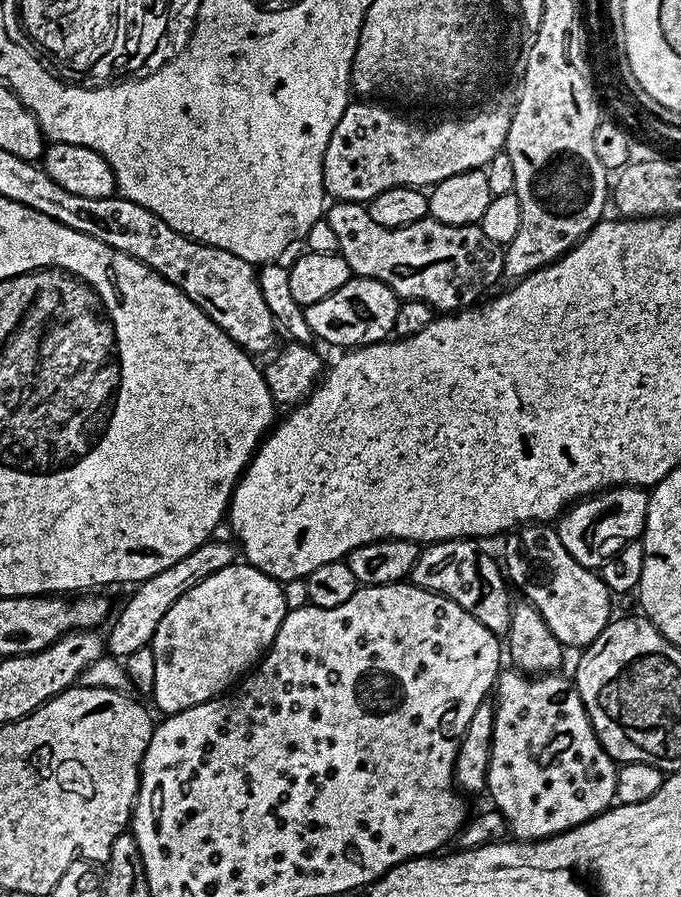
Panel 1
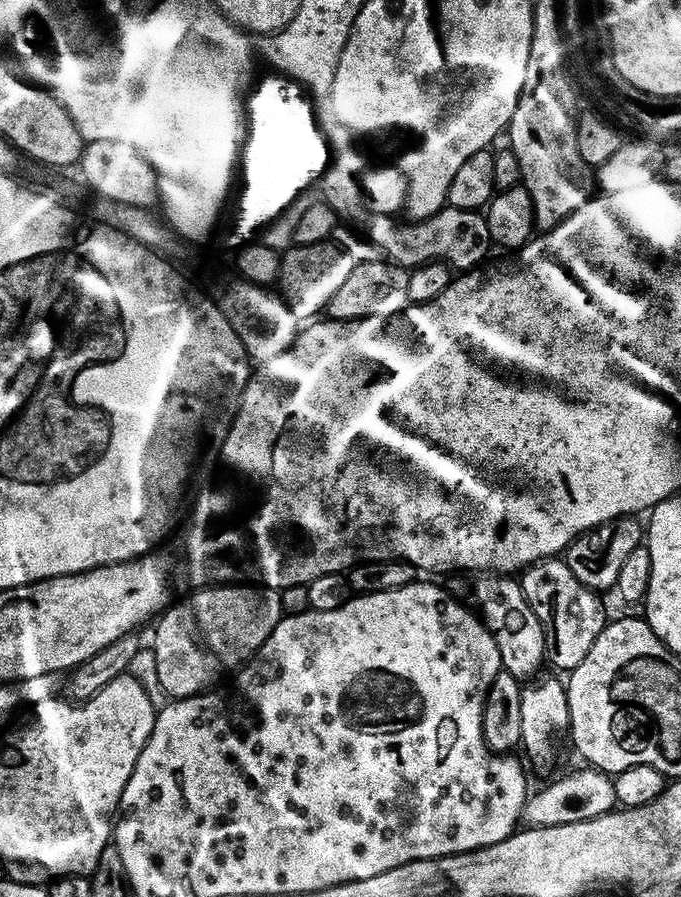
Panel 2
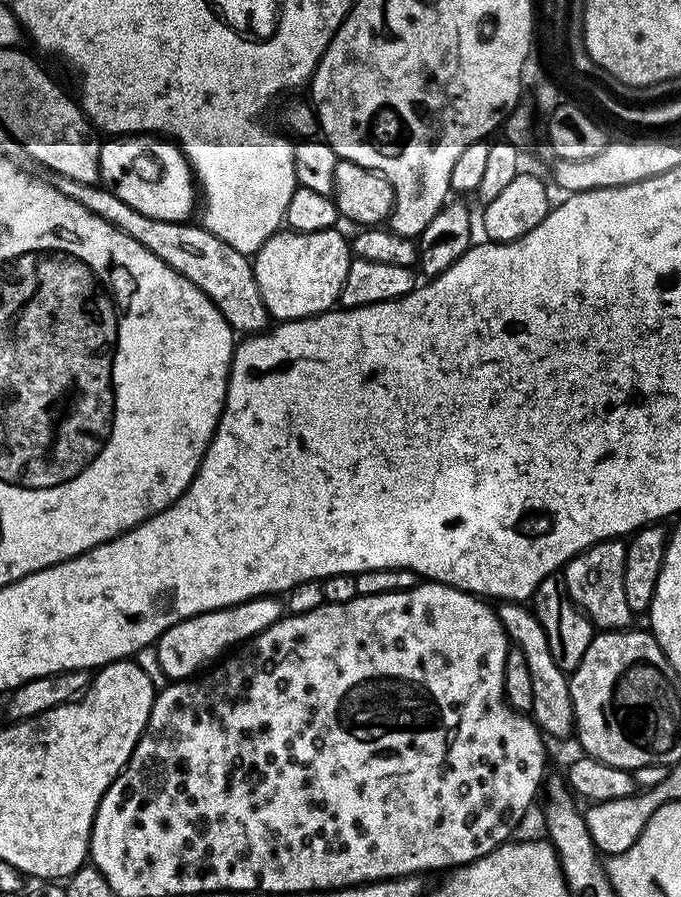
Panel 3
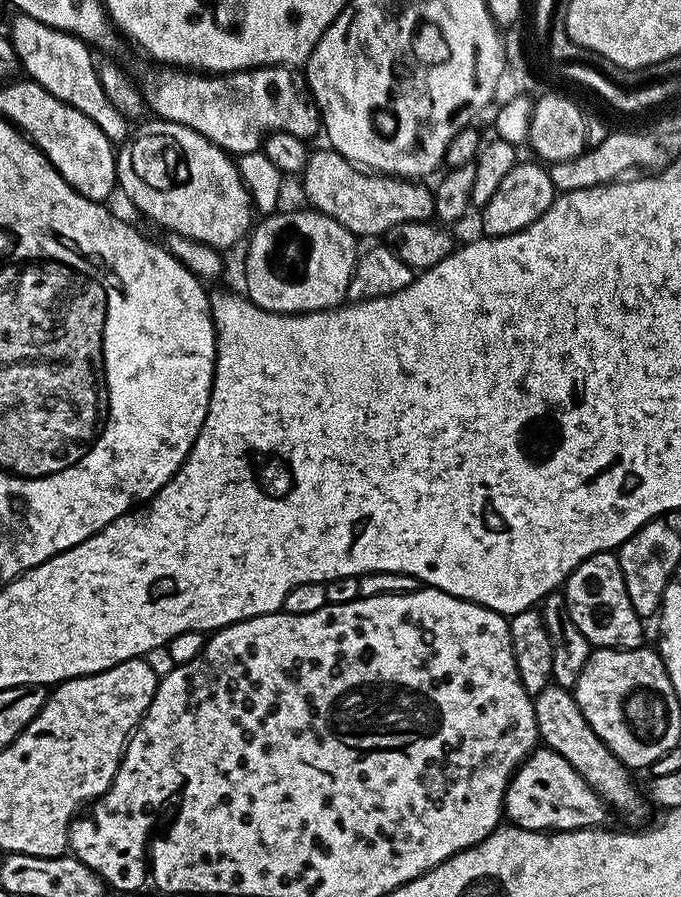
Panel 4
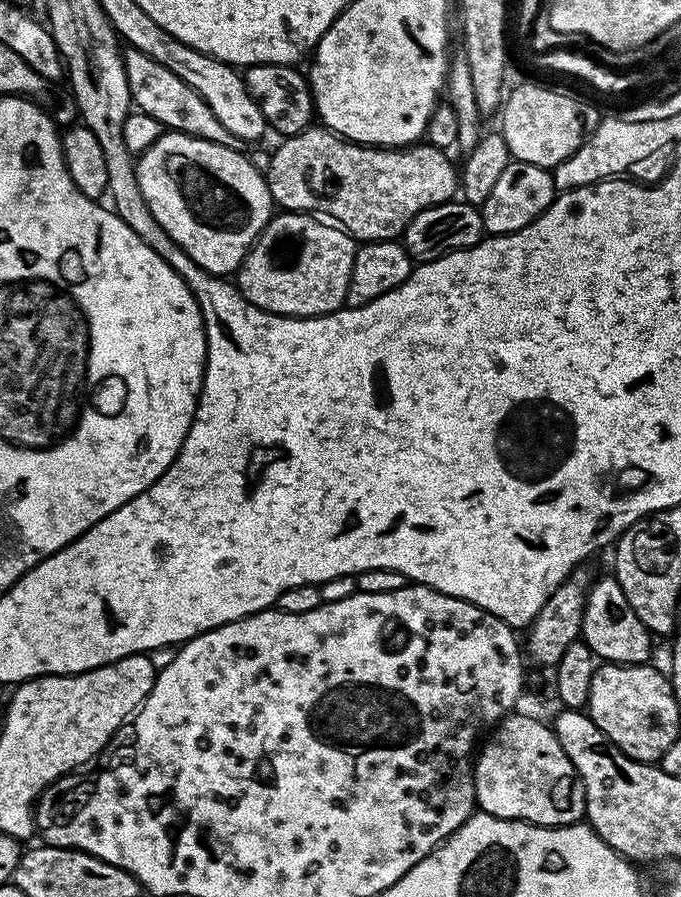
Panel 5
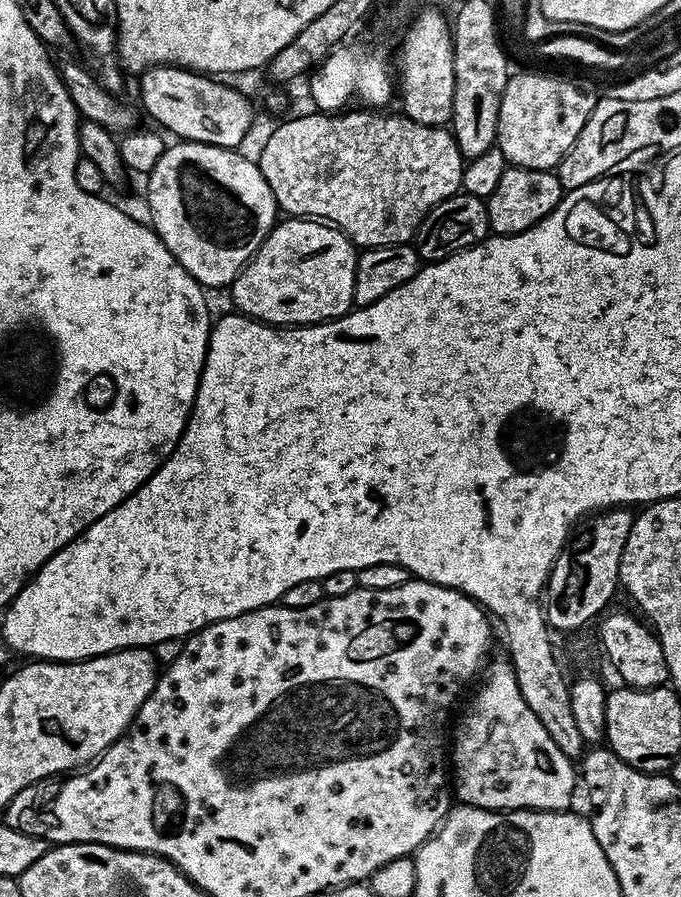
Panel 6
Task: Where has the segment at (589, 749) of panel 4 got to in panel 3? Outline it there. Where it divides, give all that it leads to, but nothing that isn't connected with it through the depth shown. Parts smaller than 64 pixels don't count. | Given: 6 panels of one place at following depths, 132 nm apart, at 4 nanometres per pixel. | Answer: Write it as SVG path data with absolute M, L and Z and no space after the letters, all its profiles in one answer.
M504 602L496 608L496 616L502 622L504 632L515 647L526 654L526 666L530 666L530 679L534 690L531 719L545 737L556 740L571 737L574 732L572 718L572 695L569 677L560 669L550 654L550 642L546 642L546 630L538 622L535 611L524 602Z

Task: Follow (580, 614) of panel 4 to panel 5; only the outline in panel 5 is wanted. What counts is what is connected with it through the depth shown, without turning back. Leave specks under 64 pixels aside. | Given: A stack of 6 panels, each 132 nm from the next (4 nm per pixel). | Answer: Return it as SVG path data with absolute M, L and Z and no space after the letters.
M608 574L595 581L588 591L588 601L582 622L582 639L590 646L592 655L610 664L646 664L653 658L654 637L648 627L634 614L622 586L618 586L615 575Z

